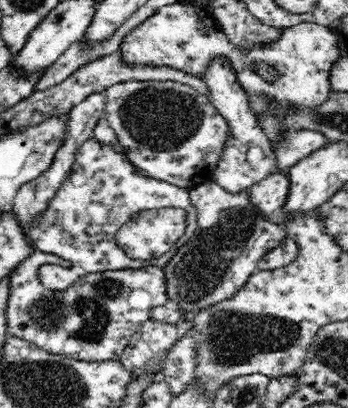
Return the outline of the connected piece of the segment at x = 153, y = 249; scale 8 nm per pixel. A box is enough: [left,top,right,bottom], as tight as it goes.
[114,207,186,262]

